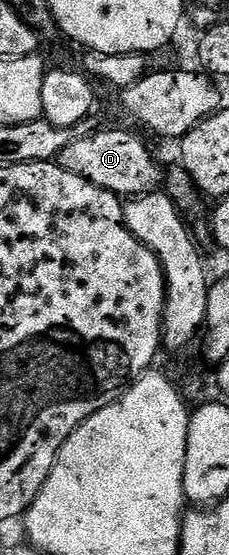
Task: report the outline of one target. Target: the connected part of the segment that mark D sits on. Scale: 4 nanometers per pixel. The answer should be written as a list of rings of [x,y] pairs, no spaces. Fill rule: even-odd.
[[[118,128],[112,129],[111,132],[95,130],[90,136],[74,140],[72,146],[64,146],[64,150],[60,150],[56,162],[61,168],[68,170],[68,174],[80,174],[80,178],[114,193],[119,198],[144,196],[148,192],[155,191],[164,180],[164,172],[158,169],[158,164],[154,161],[149,146],[140,137],[133,136],[130,132],[121,132]]]

